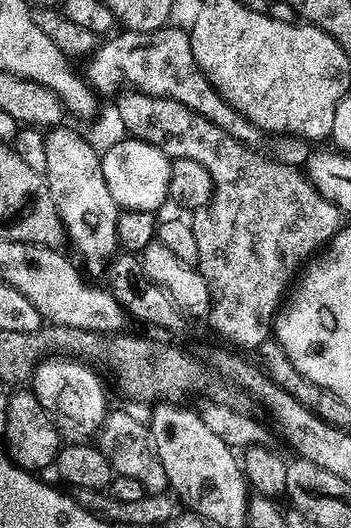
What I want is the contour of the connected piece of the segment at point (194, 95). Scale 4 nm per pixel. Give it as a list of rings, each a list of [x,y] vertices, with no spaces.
[[[186,29],[133,30],[114,38],[107,40],[112,42],[104,41],[93,54],[95,63],[91,66],[90,81],[100,95],[118,95],[119,85],[124,78],[131,85],[128,87],[138,93],[180,102],[185,108],[208,118],[215,126],[227,130],[238,139],[247,138],[248,119],[223,97],[219,87],[200,68],[191,47],[191,35]]]

